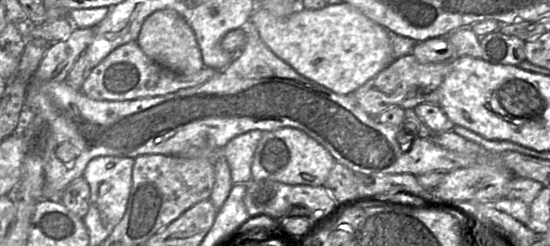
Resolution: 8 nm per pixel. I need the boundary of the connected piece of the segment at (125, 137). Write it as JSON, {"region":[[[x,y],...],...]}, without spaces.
{"region":[[[249,19],[242,26],[246,43],[243,53],[225,69],[205,83],[164,96],[155,96],[128,101],[94,100],[81,90],[76,90],[67,81],[37,83],[28,86],[23,111],[23,123],[29,115],[41,116],[49,125],[55,144],[69,143],[74,148],[73,160],[60,160],[55,151],[50,153],[45,165],[46,187],[52,194],[61,195],[67,185],[84,174],[93,158],[99,156],[137,158],[141,155],[162,154],[178,156],[191,146],[207,143],[220,151],[234,137],[252,131],[274,131],[291,127],[305,132],[322,145],[335,159],[355,174],[393,175],[412,174],[419,176],[430,172],[449,173],[460,168],[488,165],[505,168],[498,156],[469,157],[438,147],[401,127],[385,125],[369,116],[351,95],[339,95],[303,77],[290,65],[276,56],[261,39]]]}

